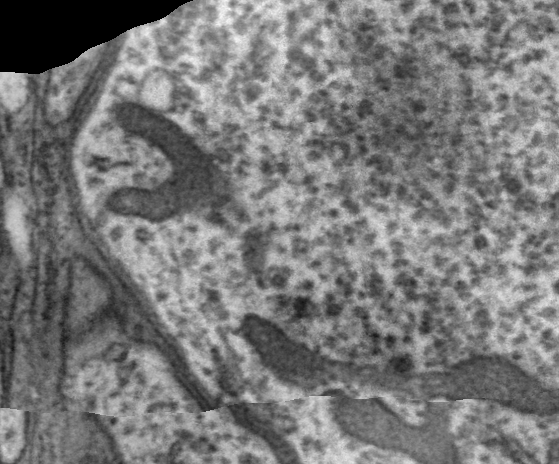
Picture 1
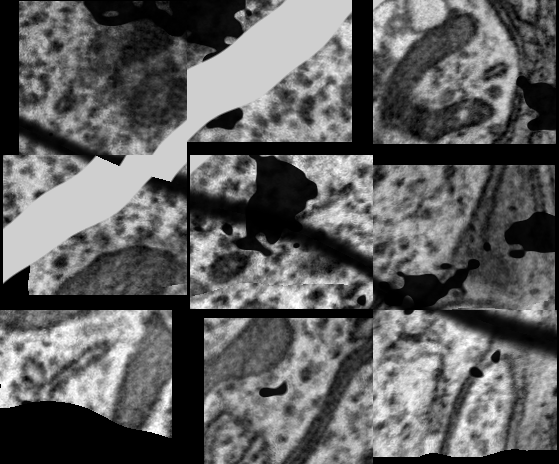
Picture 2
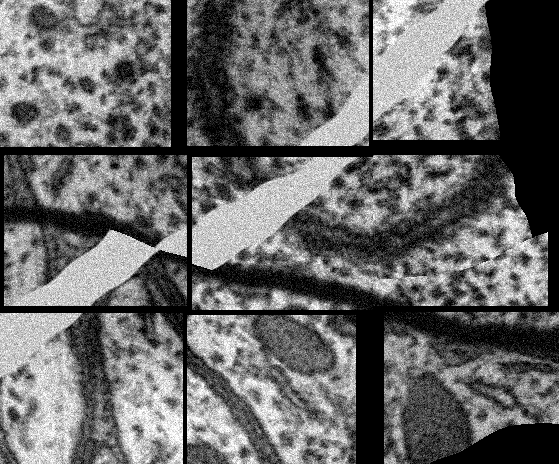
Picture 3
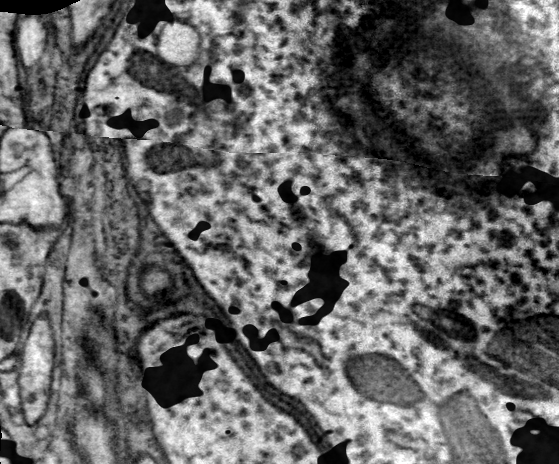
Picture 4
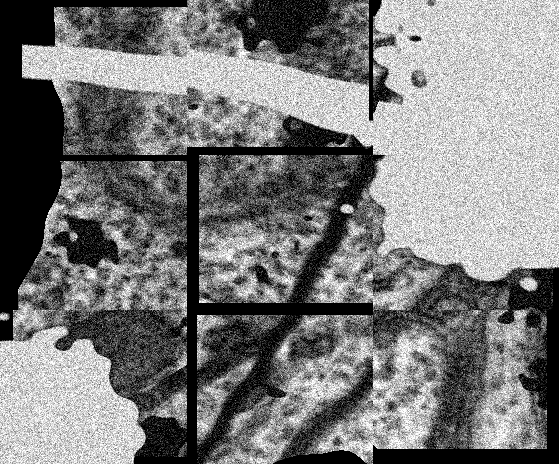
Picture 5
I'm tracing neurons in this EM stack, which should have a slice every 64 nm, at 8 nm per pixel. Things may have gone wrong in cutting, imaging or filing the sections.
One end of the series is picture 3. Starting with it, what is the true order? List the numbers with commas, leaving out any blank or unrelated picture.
3, 5, 4, 2, 1

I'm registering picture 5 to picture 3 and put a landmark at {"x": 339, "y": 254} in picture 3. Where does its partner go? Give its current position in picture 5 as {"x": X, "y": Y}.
{"x": 247, "y": 238}

